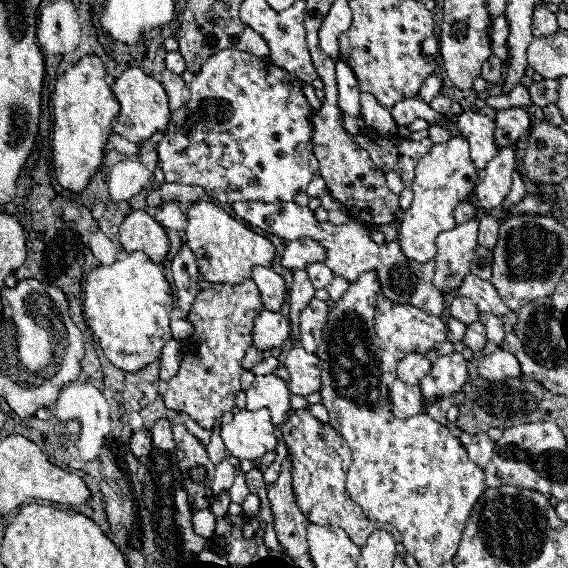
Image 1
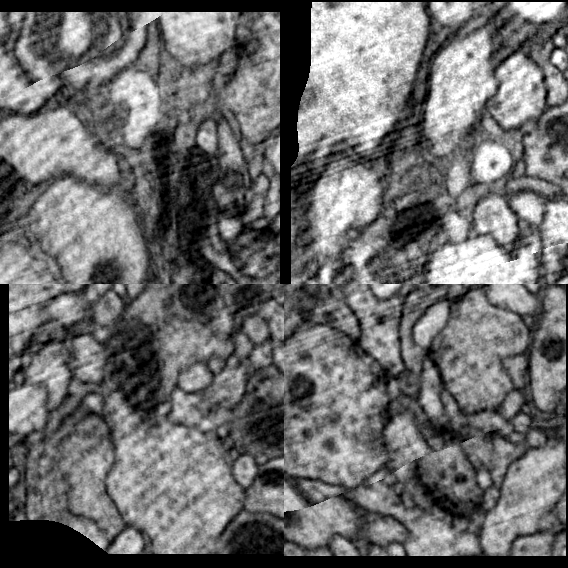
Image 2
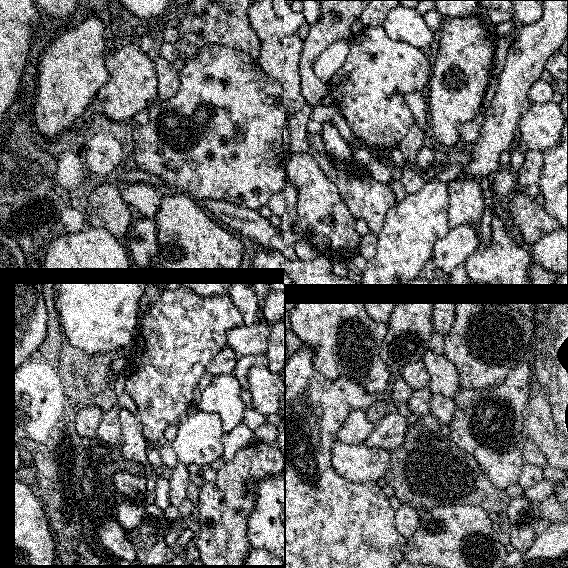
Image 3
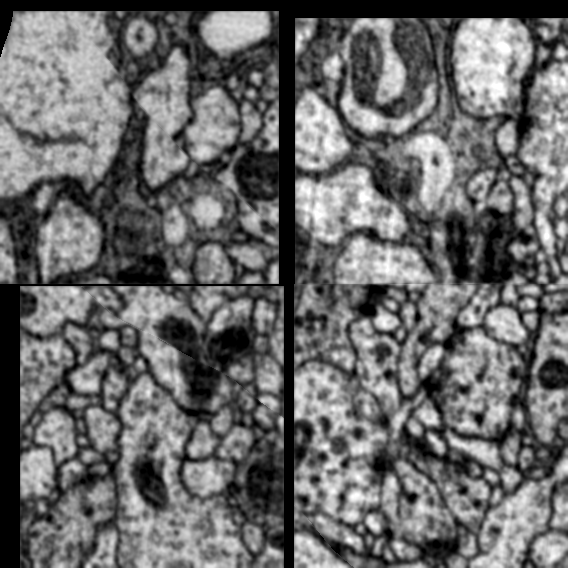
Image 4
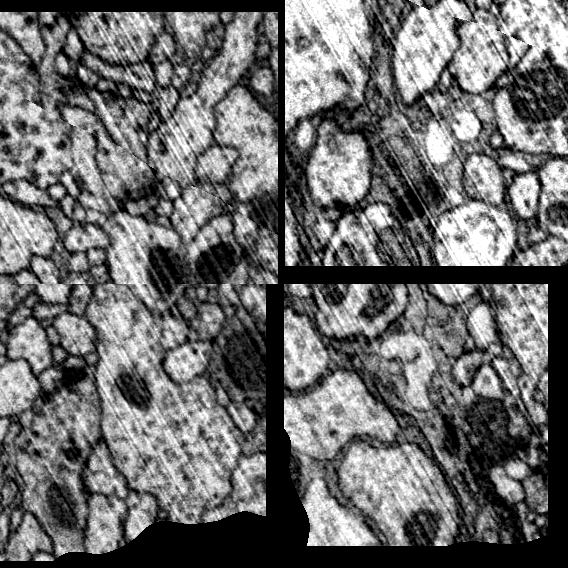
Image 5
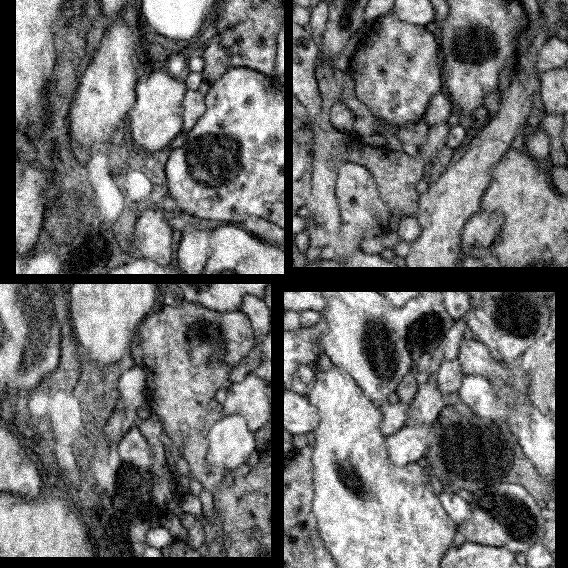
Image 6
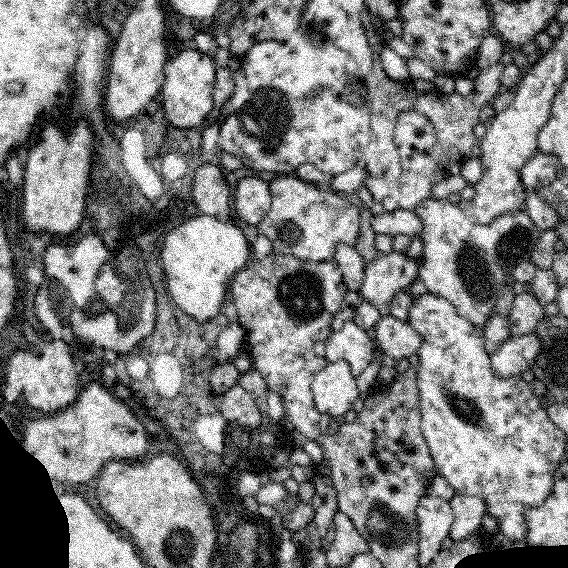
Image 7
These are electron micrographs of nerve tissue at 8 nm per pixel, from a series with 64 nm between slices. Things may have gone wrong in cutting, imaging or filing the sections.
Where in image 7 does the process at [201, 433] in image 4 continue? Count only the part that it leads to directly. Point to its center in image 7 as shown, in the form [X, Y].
[497, 329]

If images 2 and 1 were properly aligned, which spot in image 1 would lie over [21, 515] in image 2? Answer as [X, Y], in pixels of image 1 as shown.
[270, 536]

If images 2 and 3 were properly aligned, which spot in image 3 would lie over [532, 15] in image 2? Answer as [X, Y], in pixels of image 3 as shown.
[141, 8]

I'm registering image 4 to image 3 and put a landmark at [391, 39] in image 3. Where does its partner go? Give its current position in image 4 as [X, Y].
[489, 338]

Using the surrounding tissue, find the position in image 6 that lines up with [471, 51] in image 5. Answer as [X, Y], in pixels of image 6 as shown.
[146, 113]

